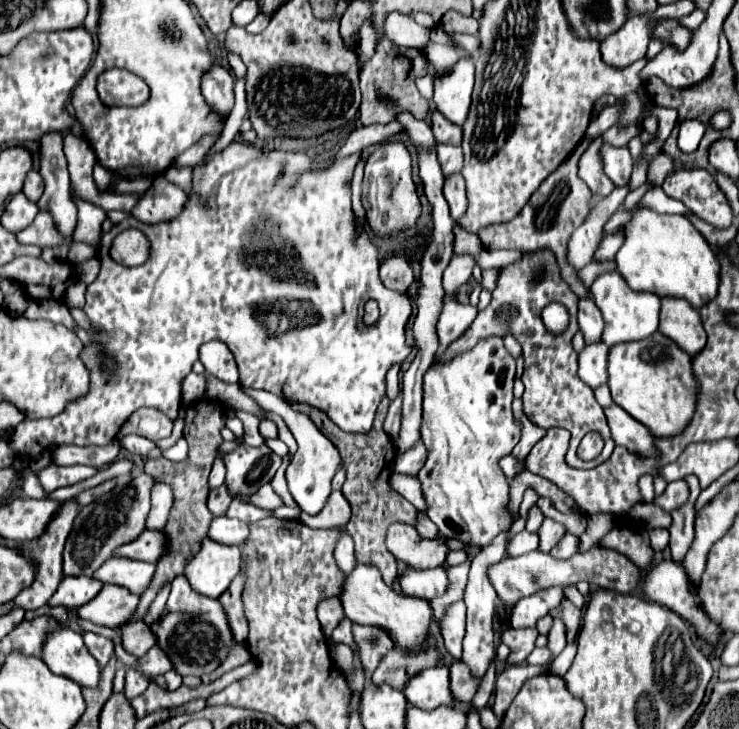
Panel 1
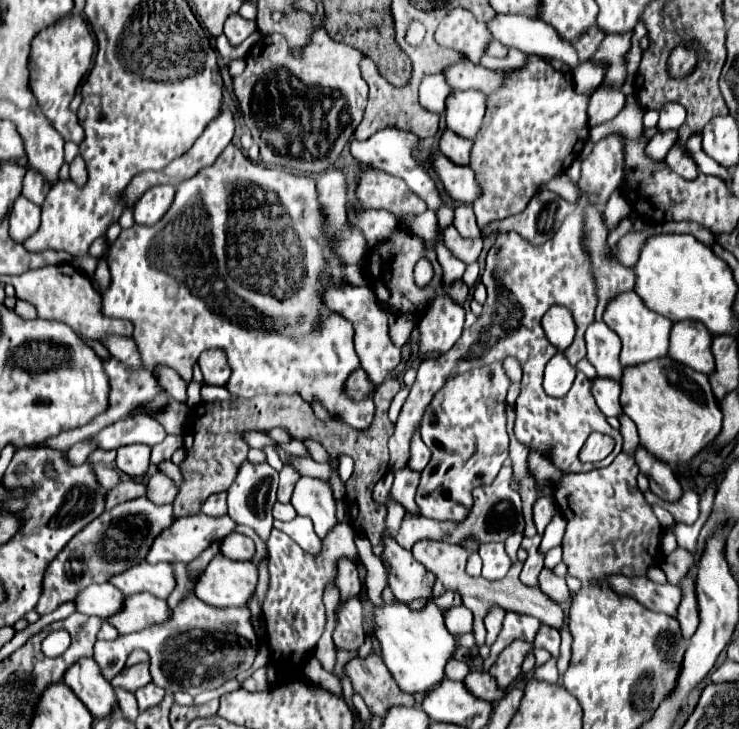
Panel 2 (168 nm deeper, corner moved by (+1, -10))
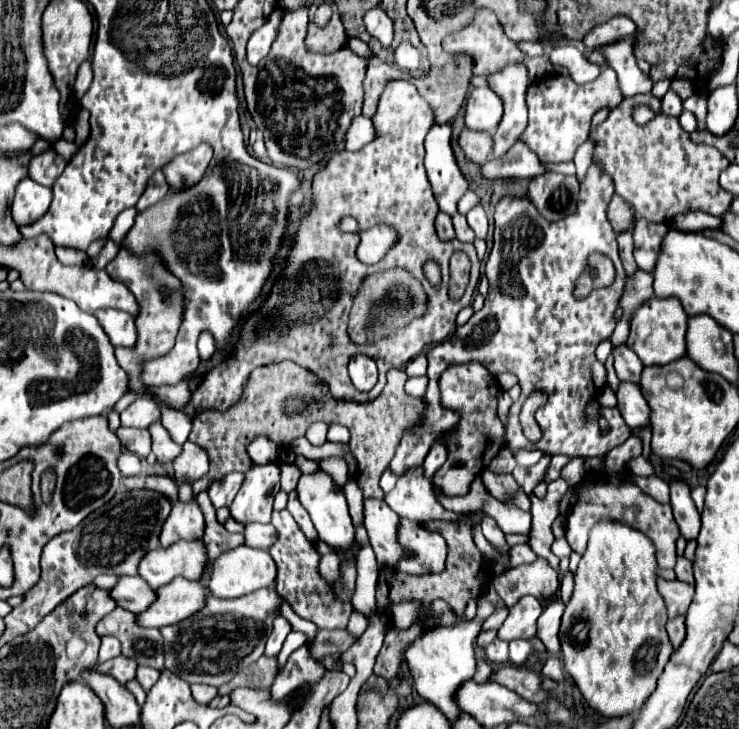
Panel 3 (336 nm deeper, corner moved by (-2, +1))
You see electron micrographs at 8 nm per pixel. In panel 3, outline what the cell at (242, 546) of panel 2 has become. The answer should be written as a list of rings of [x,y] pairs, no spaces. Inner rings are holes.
[[[248,524],[244,528],[246,544],[252,548],[268,550],[276,542],[276,528],[272,524]]]

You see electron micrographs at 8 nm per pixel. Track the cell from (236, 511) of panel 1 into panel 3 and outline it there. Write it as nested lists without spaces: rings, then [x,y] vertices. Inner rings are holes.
[[[178,502],[162,528],[160,544],[170,546],[178,540],[196,540],[204,534],[204,516],[196,502]]]

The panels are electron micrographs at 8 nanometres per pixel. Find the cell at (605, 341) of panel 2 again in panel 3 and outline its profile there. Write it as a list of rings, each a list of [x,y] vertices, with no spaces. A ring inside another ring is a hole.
[[[626,346],[616,348],[614,356],[616,356],[614,368],[616,368],[618,378],[622,382],[634,382],[634,384],[638,384],[640,382],[640,374],[644,370],[644,364],[640,362],[640,358],[634,352],[630,352]]]

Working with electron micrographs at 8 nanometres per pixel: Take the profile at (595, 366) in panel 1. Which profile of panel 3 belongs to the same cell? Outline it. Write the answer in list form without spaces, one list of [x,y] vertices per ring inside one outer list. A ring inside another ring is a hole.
[[[620,384],[616,396],[618,410],[622,412],[622,418],[632,430],[650,426],[650,406],[636,384]]]

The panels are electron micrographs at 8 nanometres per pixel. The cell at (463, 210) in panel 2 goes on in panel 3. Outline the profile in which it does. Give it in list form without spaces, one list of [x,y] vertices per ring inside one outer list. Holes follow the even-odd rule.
[[[482,206],[478,208],[472,208],[468,214],[468,224],[470,228],[476,232],[476,238],[486,238],[486,232],[488,232],[488,218],[486,218],[486,212]]]

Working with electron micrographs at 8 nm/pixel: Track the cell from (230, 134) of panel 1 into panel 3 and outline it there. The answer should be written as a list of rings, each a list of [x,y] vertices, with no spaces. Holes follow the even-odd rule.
[[[276,8],[276,10],[270,14],[268,22],[266,22],[262,28],[258,28],[256,32],[252,32],[252,36],[250,36],[250,40],[248,40],[248,62],[250,62],[250,64],[258,64],[262,58],[268,56],[270,46],[272,46],[272,42],[276,40],[278,30],[280,30],[282,14],[284,14],[284,10],[282,10],[282,8]]]

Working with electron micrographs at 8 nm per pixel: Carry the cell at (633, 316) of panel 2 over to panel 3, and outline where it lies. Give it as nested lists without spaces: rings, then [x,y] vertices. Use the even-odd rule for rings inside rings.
[[[654,298],[650,300],[650,304],[646,304],[646,308],[638,308],[638,314],[634,314],[626,344],[640,356],[640,360],[646,366],[668,364],[686,356],[686,328],[688,328],[688,314],[684,312],[680,300]]]

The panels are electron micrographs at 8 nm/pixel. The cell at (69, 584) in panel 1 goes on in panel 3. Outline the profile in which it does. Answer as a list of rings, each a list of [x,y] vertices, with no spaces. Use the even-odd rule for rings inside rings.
[[[122,576],[110,594],[120,608],[126,608],[134,614],[144,612],[156,600],[156,592],[140,576]]]

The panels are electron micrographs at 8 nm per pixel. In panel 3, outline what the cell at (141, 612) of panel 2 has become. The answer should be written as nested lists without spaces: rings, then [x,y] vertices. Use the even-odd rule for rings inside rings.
[[[178,576],[170,584],[158,588],[158,600],[146,612],[138,614],[138,624],[146,628],[178,624],[200,612],[204,608],[206,596],[208,596],[206,586],[184,576]]]

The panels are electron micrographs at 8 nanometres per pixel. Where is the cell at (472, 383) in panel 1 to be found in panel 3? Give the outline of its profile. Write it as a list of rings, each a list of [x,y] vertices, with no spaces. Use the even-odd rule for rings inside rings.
[[[468,362],[460,366],[448,368],[440,378],[442,404],[446,408],[460,412],[460,422],[456,424],[456,432],[448,440],[448,460],[434,474],[434,484],[448,496],[466,494],[474,476],[478,476],[490,460],[504,448],[504,426],[496,416],[500,386],[496,386],[496,378],[490,376],[488,368],[480,362]]]

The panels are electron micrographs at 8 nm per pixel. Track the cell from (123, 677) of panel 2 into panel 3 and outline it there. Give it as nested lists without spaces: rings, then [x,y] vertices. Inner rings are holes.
[[[118,656],[114,660],[108,660],[104,664],[98,664],[96,670],[102,674],[110,674],[114,680],[118,680],[120,684],[126,684],[128,680],[136,678],[136,660],[130,660],[126,656]]]

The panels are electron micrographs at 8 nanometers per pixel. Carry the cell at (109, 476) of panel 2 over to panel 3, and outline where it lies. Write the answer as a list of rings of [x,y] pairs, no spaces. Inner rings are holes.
[[[124,450],[122,456],[120,456],[120,460],[118,460],[118,468],[122,470],[124,476],[136,476],[136,474],[140,474],[140,470],[142,470],[140,458],[138,458],[136,454]]]

